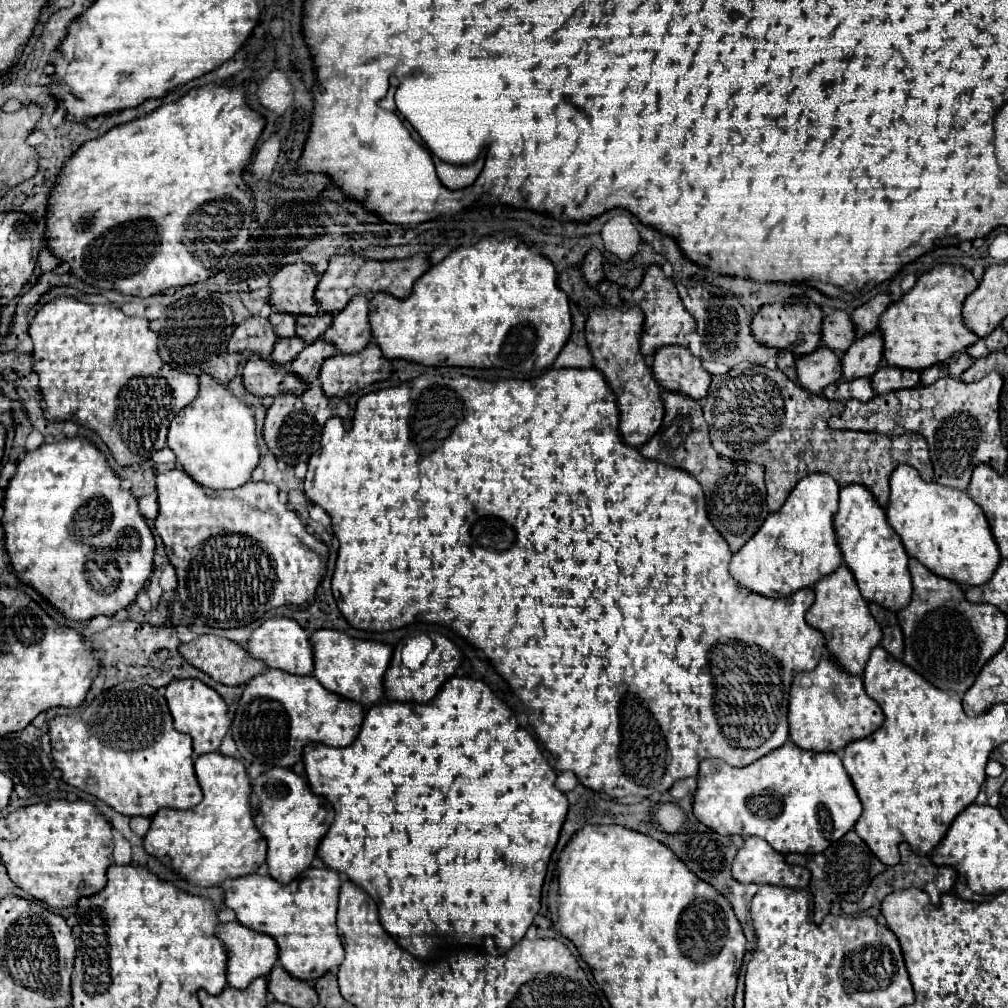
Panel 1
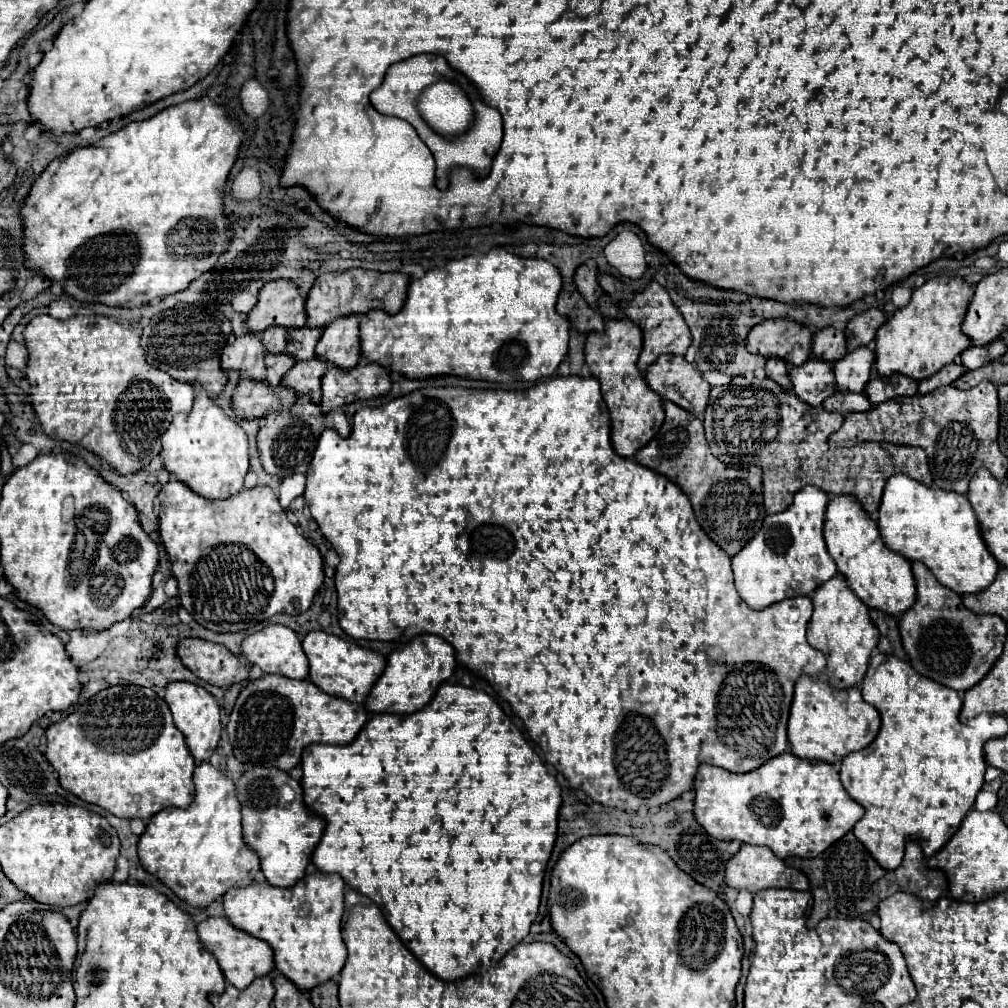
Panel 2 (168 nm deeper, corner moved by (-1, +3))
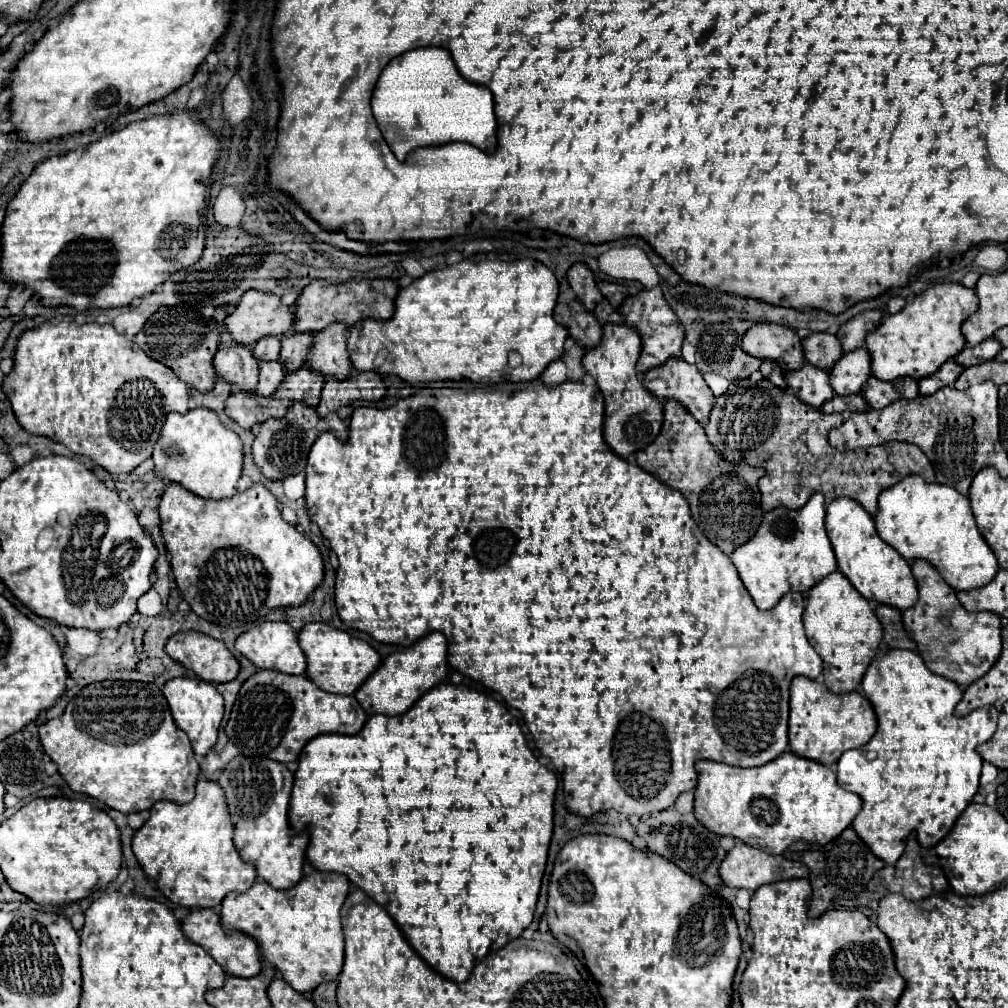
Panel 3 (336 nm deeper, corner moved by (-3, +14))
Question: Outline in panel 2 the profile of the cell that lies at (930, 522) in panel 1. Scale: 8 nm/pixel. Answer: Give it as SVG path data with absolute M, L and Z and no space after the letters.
M898 473L886 483L878 515L884 545L908 561L922 561L934 577L948 589L954 589L954 593L978 593L994 581L998 563L988 551L974 511L964 495L924 487Z

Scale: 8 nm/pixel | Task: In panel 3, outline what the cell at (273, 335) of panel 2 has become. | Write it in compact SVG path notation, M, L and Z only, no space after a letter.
M260 338L254 346L254 354L258 360L278 360L280 338Z

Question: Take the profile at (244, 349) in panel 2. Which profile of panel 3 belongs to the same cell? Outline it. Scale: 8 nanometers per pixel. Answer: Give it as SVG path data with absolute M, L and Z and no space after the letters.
M238 342L226 350L218 350L214 356L216 372L238 390L256 390L260 362L252 352L252 346L240 346Z

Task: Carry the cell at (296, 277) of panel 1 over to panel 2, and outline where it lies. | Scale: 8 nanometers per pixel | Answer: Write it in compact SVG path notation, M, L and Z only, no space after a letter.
M270 281L258 293L258 303L246 317L248 333L262 333L270 327L302 327L306 323L304 297L292 281Z

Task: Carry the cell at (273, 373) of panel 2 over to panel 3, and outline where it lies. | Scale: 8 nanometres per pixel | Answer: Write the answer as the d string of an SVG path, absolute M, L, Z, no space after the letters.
M260 362L260 380L256 392L262 396L270 396L280 386L284 376L286 370L284 366L280 366L280 362Z

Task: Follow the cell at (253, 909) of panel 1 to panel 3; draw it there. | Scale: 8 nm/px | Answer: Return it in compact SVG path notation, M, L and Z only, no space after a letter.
M314 870L312 874L304 876L296 886L288 890L276 890L268 886L268 882L260 880L254 882L246 892L232 892L222 900L222 912L220 912L222 924L226 930L242 930L244 934L250 934L258 942L262 958L274 964L294 990L306 994L322 982L336 980L342 970L344 930L340 922L340 910L348 896L348 888L350 882L344 874L320 872L320 870Z

